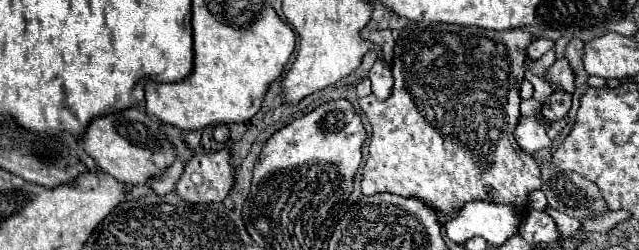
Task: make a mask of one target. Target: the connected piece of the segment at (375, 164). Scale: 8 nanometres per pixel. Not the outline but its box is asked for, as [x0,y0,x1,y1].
[359,22,541,220]

